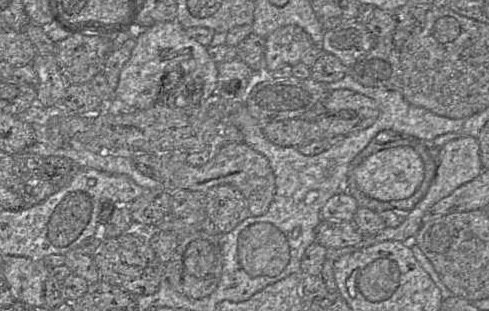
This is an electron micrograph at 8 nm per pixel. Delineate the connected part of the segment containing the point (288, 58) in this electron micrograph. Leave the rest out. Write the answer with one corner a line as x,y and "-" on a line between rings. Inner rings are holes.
287,25
266,38
265,72
272,73
283,65
301,63
303,55
314,45
310,35
301,27

